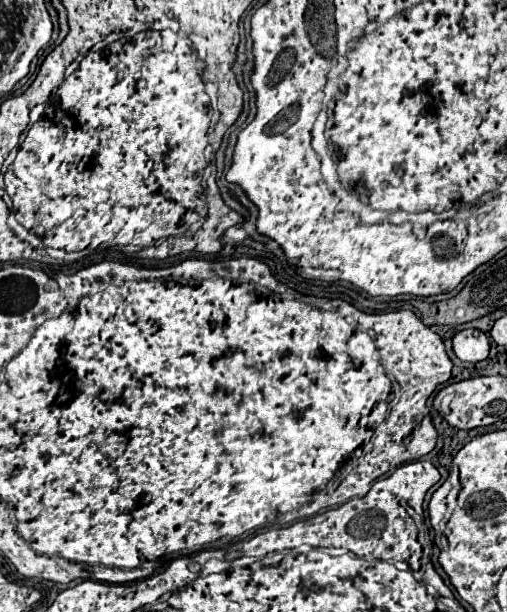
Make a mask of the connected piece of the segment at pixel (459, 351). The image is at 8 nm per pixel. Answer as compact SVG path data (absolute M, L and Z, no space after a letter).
M464 329L458 331L452 339L454 343L454 353L460 361L468 363L480 363L488 357L490 353L490 339L478 329Z

